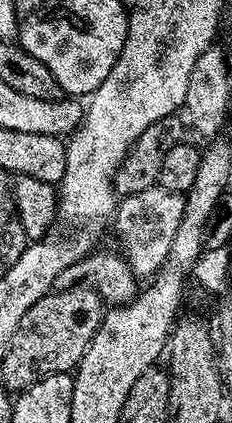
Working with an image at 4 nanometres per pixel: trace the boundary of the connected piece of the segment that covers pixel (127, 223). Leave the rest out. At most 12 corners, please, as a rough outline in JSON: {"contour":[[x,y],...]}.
{"contour":[[159,185],[120,199],[113,221],[137,277],[164,264],[184,195]]}

